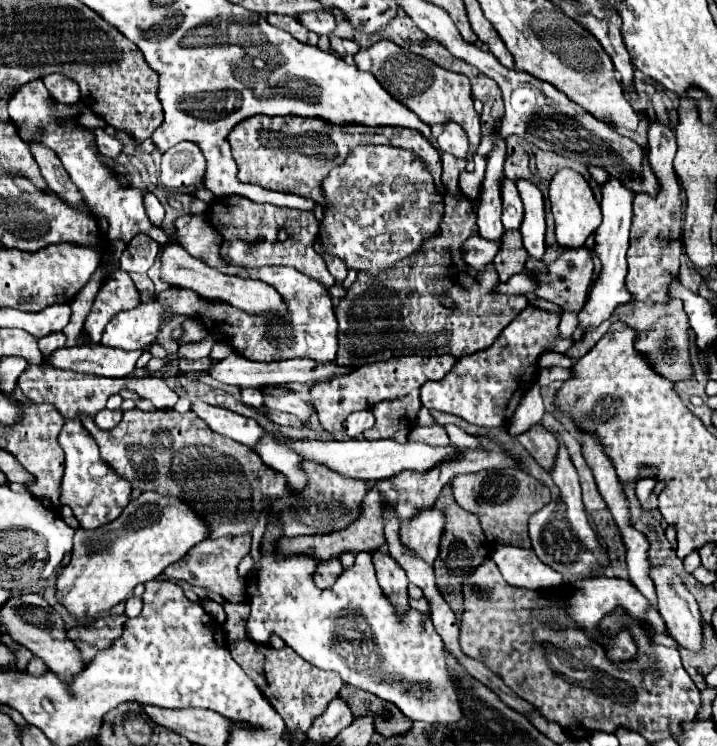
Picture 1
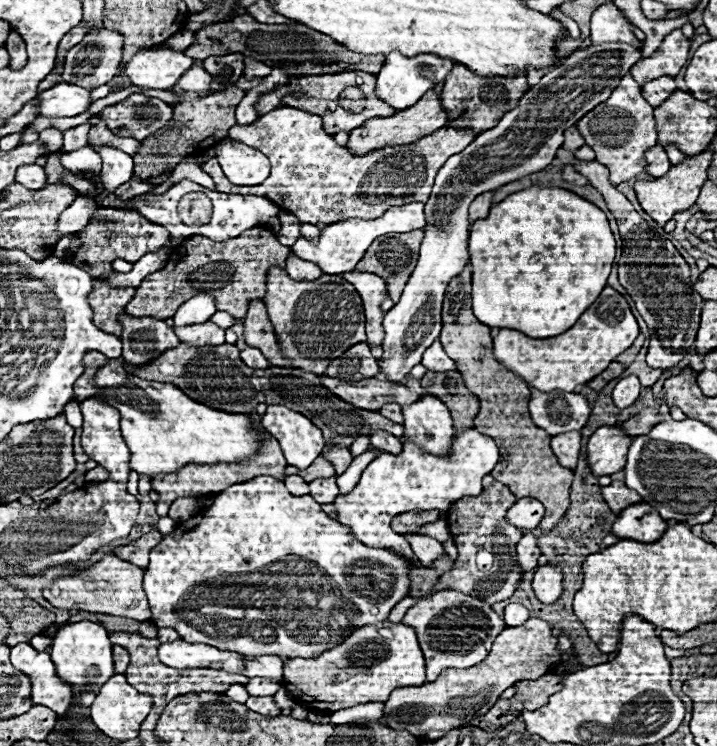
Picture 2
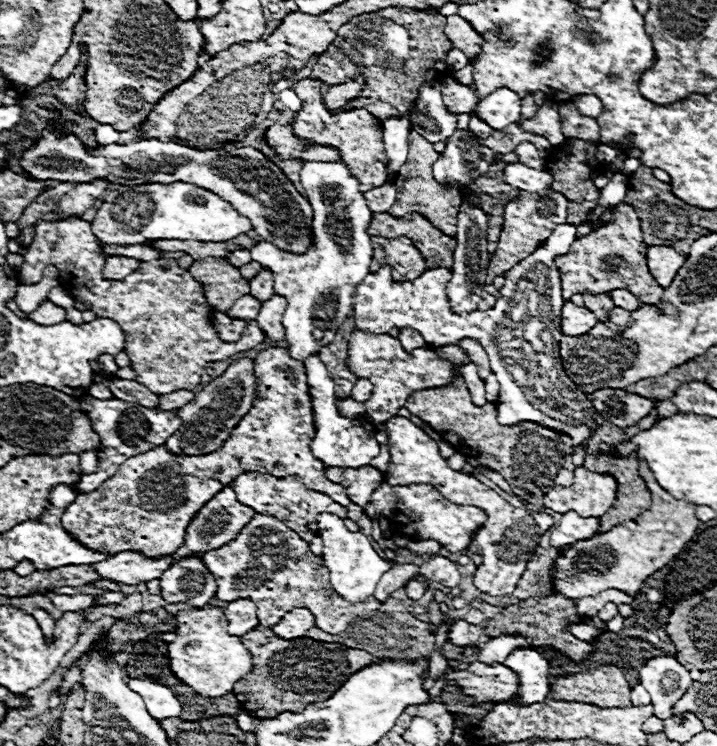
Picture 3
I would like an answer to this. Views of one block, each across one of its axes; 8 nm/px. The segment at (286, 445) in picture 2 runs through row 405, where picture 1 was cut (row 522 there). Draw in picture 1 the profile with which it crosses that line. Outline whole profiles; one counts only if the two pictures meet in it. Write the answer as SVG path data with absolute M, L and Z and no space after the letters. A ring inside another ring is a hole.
M272 516L272 524L264 532L264 538L260 544L262 560L254 564L252 572L246 576L246 586L248 586L246 594L252 608L246 630L254 642L266 644L270 638L270 632L276 632L286 642L286 646L290 646L298 656L302 656L310 664L318 668L336 670L346 684L368 690L382 700L394 702L410 720L442 722L442 724L452 724L460 720L460 706L456 700L456 690L452 688L452 676L446 672L440 634L434 630L430 616L422 618L422 614L416 610L408 610L404 618L396 616L392 604L388 604L386 596L382 594L382 588L378 586L376 570L372 564L372 552L356 554L354 564L350 568L344 568L336 584L332 588L320 590L312 584L312 578L310 578L310 574L314 572L316 560L306 556L294 556L282 562L274 560L274 552L268 552L268 536L282 536L278 516ZM366 640L372 642L372 648L368 650L364 650ZM376 670L384 672L386 678L384 680L376 678L372 674Z

